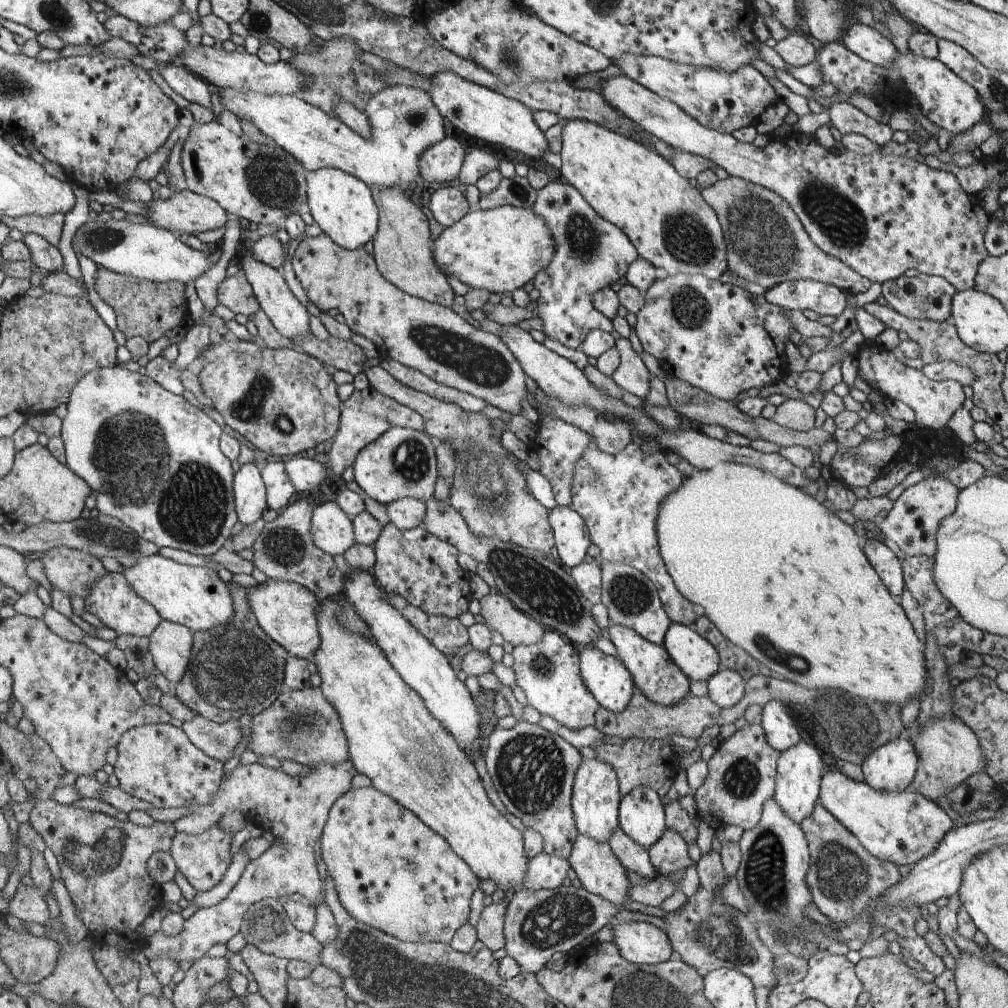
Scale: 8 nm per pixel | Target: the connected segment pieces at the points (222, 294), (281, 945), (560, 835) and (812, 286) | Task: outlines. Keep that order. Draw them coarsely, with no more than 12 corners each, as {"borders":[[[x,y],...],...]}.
{"borders":[[[242,270],[217,286],[219,304],[250,318],[261,308]],[[280,900],[251,904],[240,932],[262,952],[321,964],[324,946],[298,931]],[[527,721],[488,736],[504,806],[568,858],[580,751]],[[812,279],[786,280],[763,295],[788,310],[840,316],[849,294]]]}

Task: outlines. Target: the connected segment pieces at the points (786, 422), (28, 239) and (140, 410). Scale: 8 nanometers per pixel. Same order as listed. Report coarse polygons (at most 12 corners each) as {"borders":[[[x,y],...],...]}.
{"borders":[[[786,399],[772,419],[782,428],[809,431],[815,409]],[[26,233],[30,261],[51,273],[62,270],[57,246],[36,233]],[[120,365],[67,402],[68,466],[160,549],[239,519],[222,428]]]}

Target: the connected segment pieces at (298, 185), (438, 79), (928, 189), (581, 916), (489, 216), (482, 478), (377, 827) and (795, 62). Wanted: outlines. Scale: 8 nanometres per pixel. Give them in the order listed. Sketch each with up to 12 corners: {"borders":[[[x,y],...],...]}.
{"borders":[[[217,120],[190,127],[187,188],[276,224],[307,202],[288,151]],[[452,71],[431,78],[444,118],[532,158],[549,150],[525,104]],[[624,75],[597,91],[779,194],[871,283],[975,288],[990,215],[950,171],[801,133],[766,147]],[[584,887],[518,889],[507,955],[537,973],[624,908]],[[532,207],[478,208],[446,227],[436,264],[514,292],[555,255]],[[411,389],[374,390],[419,412],[455,462],[448,502],[479,537],[550,556],[550,510],[496,424]],[[372,785],[332,807],[322,860],[352,917],[451,944],[480,882]],[[791,32],[774,50],[785,64],[804,66],[815,60],[815,49],[802,34]]]}

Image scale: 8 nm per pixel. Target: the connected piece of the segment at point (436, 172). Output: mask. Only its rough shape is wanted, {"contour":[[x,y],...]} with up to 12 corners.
{"contour":[[444,137],[422,154],[428,182],[457,183],[464,148]]}

